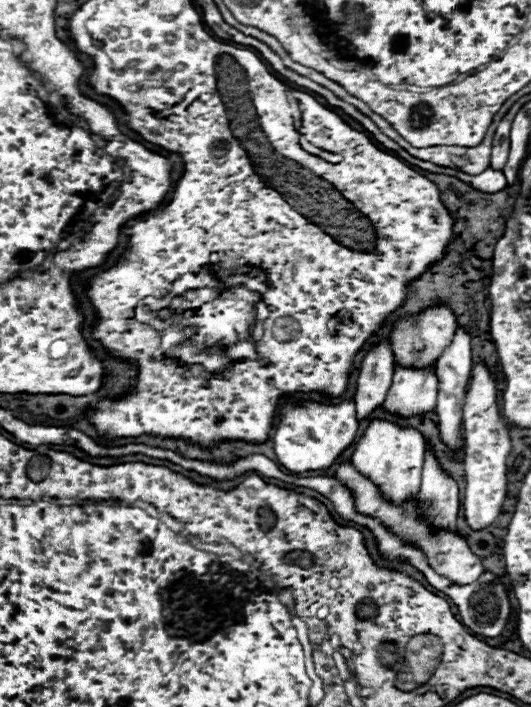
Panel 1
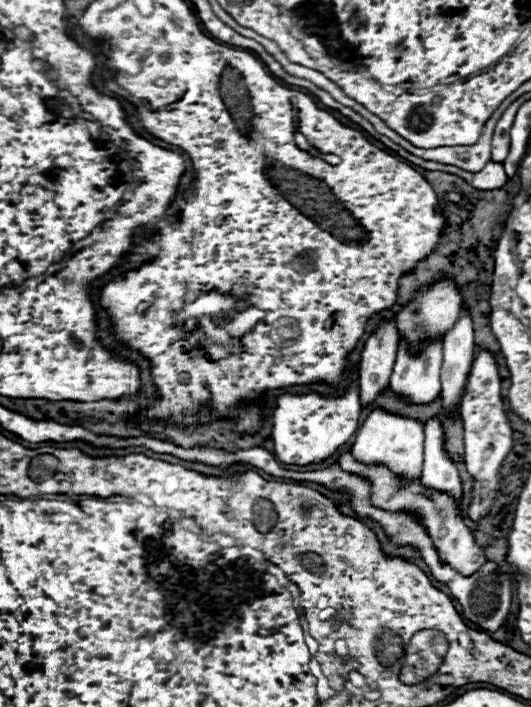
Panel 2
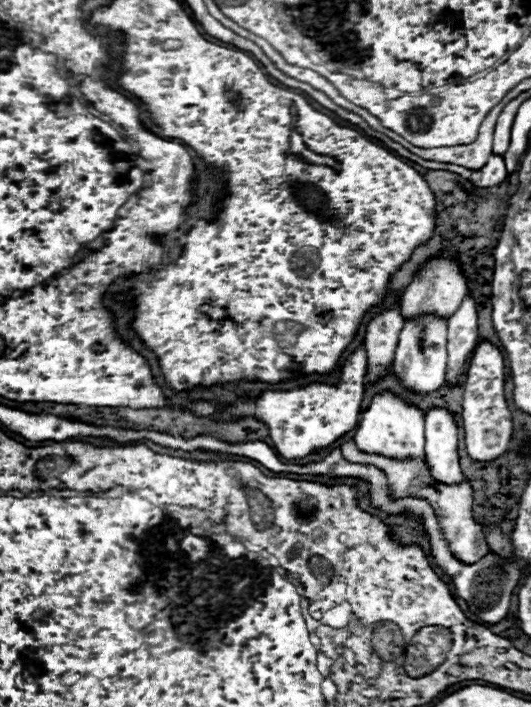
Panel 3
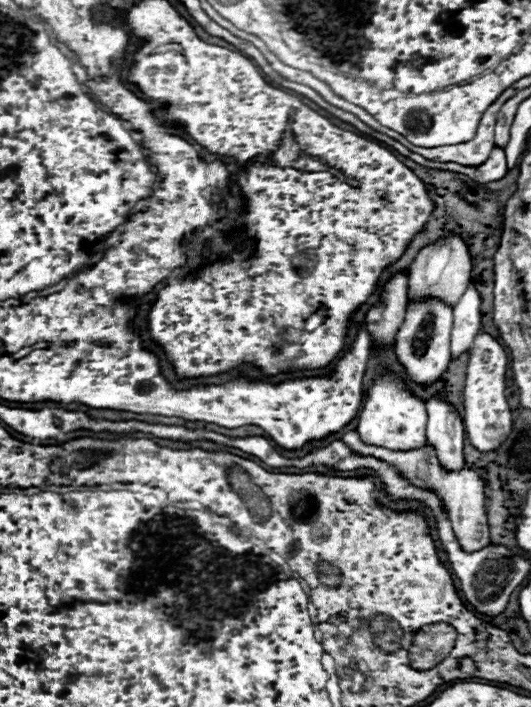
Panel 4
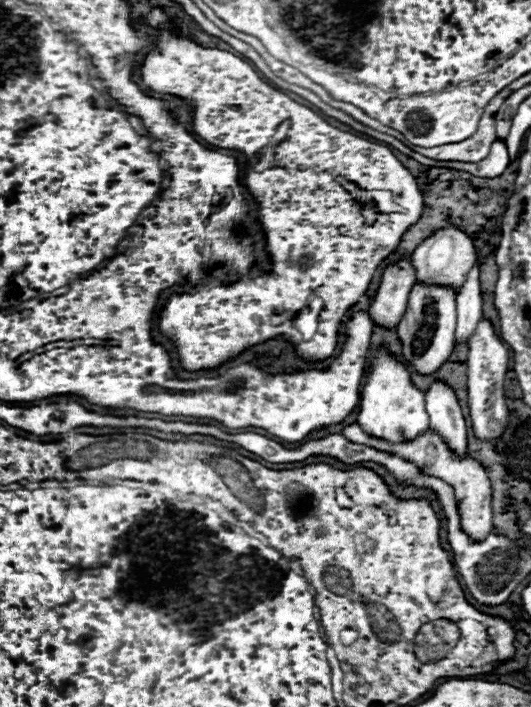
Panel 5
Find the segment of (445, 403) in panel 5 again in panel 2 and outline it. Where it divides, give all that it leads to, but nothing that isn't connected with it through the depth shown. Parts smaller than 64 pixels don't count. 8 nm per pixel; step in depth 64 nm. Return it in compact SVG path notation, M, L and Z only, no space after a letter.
M432 418L426 424L422 486L428 490L444 492L454 498L458 498L462 494L462 482L458 478L458 470L446 456L444 430L436 418Z

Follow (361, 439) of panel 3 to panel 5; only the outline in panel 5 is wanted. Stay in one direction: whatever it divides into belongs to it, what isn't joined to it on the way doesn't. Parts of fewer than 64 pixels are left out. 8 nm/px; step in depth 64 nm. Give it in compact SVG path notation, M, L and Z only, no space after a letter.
M378 352L370 372L368 380L362 388L360 396L360 412L358 412L360 428L368 436L388 440L392 444L414 440L428 428L428 414L424 406L424 392L420 392L410 382L410 372L404 368L404 364L396 362L394 356L388 352Z

